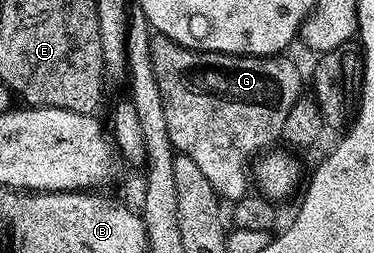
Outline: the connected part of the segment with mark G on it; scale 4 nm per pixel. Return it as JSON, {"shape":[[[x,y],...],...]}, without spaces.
{"shape":[[[155,33],[151,37],[151,56],[153,57],[153,73],[157,73],[157,89],[161,89],[161,102],[165,105],[165,125],[169,125],[169,141],[178,154],[192,159],[205,173],[209,185],[218,193],[220,200],[234,201],[248,194],[247,179],[249,183],[249,168],[253,160],[260,153],[274,148],[280,142],[285,125],[285,117],[289,117],[289,109],[301,97],[299,91],[305,87],[305,79],[299,76],[299,67],[293,60],[283,55],[266,55],[265,57],[253,57],[252,55],[226,55],[225,53],[213,53],[212,51],[194,51],[188,47],[182,47],[173,42],[169,37]]]}

